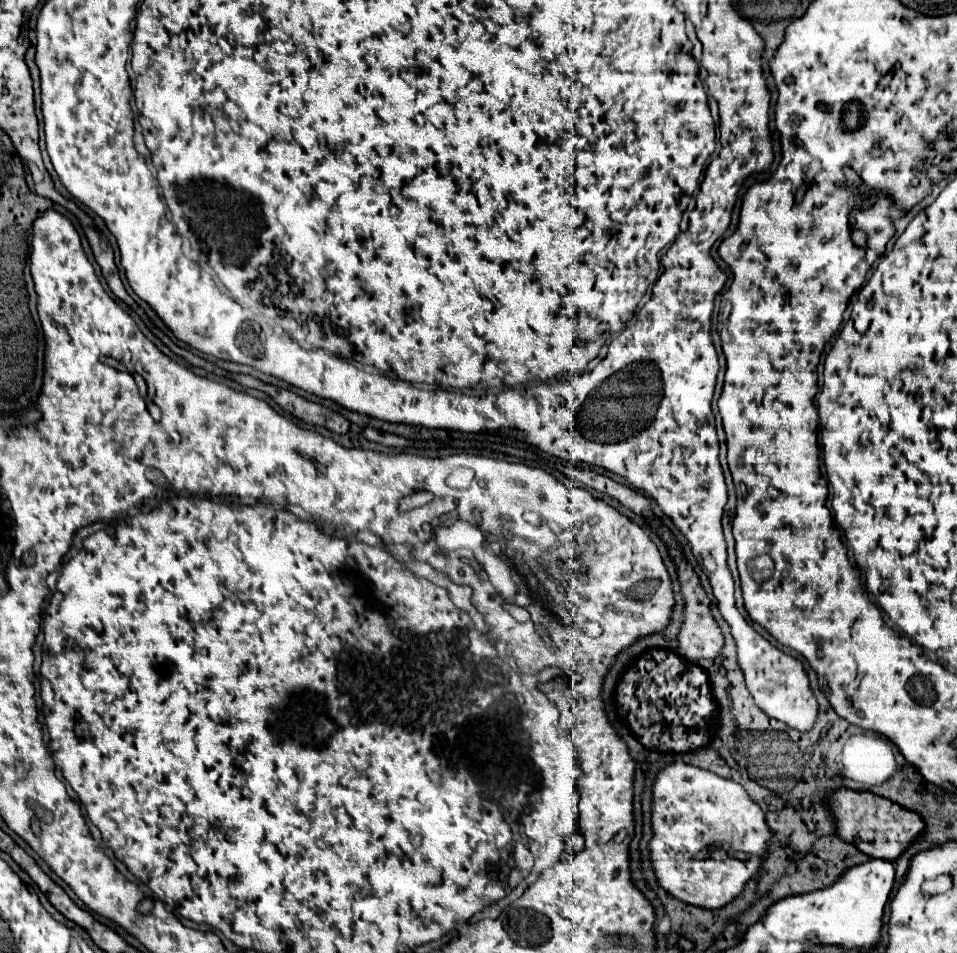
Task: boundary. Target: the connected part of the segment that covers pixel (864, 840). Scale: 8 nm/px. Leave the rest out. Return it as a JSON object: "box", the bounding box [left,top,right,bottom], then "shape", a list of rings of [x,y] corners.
{"box":[827,788,923,862],"shape":[[[837,788],[827,796],[827,806],[835,820],[835,834],[871,858],[893,862],[913,842],[913,838],[923,832],[923,820],[919,814],[871,792]]]}

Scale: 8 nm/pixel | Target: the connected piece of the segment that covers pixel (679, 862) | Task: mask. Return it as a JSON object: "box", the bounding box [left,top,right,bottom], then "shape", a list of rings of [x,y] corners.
{"box":[649,762,771,910],"shape":[[[669,762],[657,772],[651,802],[651,828],[653,838],[649,842],[649,854],[659,886],[681,902],[711,910],[729,904],[745,888],[745,882],[757,874],[761,862],[767,858],[767,840],[771,838],[761,808],[753,804],[743,786],[685,762]]]}

